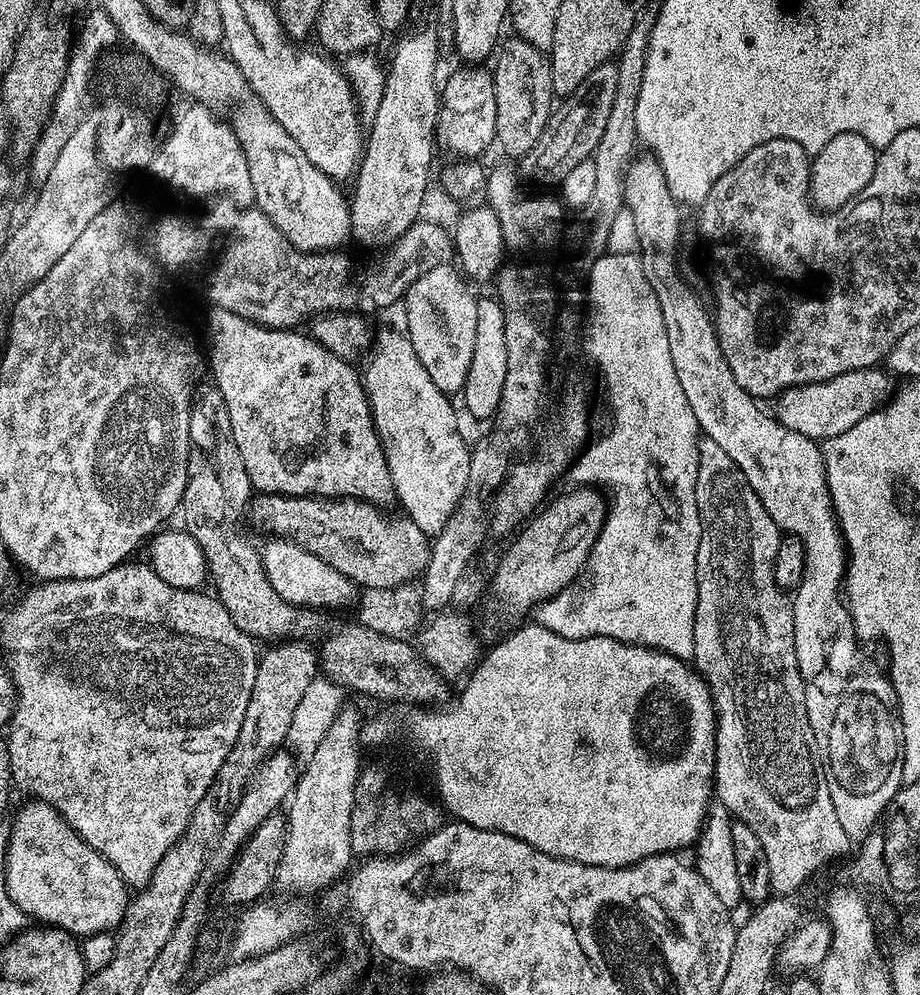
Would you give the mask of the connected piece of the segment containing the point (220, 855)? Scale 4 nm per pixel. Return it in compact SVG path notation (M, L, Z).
M277 750L268 759L261 762L256 773L244 788L244 793L240 800L232 808L232 813L228 816L226 826L221 830L218 842L212 847L212 852L208 856L208 862L204 870L203 879L205 881L223 877L231 868L236 855L240 853L248 836L266 822L266 818L277 815L281 811L282 805L291 797L292 790L296 786L298 779L297 757L288 750Z

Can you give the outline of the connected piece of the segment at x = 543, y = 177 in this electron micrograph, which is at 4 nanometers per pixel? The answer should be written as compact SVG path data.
M609 62L598 66L598 70L590 73L570 95L563 97L564 104L553 111L552 117L546 122L546 126L542 130L542 134L538 138L538 142L534 142L534 146L530 146L530 150L526 150L526 154L519 157L518 175L521 181L537 184L537 189L552 190L559 186L566 178L566 174L570 174L570 170L574 170L574 166L578 166L578 162L589 159L595 152L598 142L602 142L602 133L606 130L606 122L610 118L610 110L614 107L614 94L618 90L618 70L615 63Z

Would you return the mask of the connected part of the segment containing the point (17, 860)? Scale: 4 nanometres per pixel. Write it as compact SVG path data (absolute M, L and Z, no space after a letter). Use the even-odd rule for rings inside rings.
M39 798L29 799L29 804L24 804L16 812L16 817L12 820L12 833L6 836L8 842L8 853L5 860L5 882L6 888L9 891L10 898L16 903L27 915L27 917L34 917L41 925L55 926L64 928L71 932L73 936L80 938L85 936L93 936L96 932L112 932L119 929L124 915L128 913L128 905L130 903L130 888L124 883L124 877L121 876L118 869L107 860L102 854L98 854L98 850L94 850L78 835L78 833L69 826L68 823L61 818L60 812L50 807L46 801Z

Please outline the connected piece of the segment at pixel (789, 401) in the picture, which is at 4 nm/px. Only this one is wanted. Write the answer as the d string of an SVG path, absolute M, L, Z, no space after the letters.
M880 366L838 374L838 378L830 378L826 382L803 384L781 392L774 400L774 416L782 426L806 438L827 442L838 434L846 434L846 430L862 422L866 414L887 404L894 392L892 383L893 377Z

